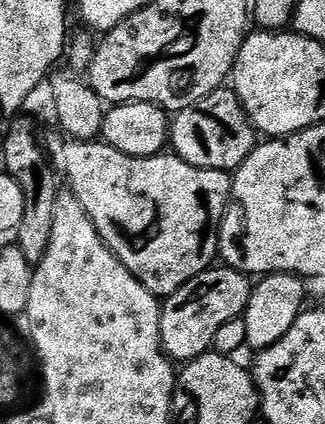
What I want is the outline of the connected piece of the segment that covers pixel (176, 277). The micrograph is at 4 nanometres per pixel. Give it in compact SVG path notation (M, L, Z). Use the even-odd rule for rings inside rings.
M55 133L46 139L46 154L57 172L68 178L67 190L86 209L88 219L98 229L102 241L138 277L149 293L157 297L173 295L186 281L207 271L217 262L220 250L220 223L232 199L232 175L227 171L202 169L182 161L174 153L135 159L103 141L81 141Z

